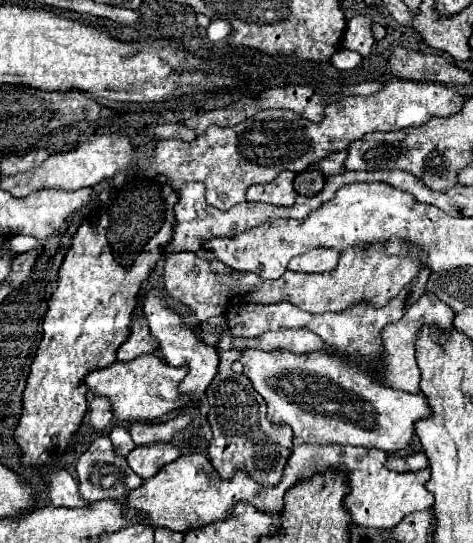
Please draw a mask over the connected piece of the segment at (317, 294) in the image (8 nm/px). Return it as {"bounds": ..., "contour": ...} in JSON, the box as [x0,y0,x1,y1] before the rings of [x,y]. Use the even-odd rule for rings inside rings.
{"bounds":[164,248,420,324],"contour":[[[368,248],[368,252],[356,252],[356,250],[348,250],[340,254],[340,262],[338,266],[328,272],[328,274],[298,274],[298,272],[286,272],[282,278],[278,280],[260,280],[260,276],[252,274],[252,272],[236,272],[232,268],[228,268],[226,264],[220,264],[218,260],[204,260],[198,258],[192,252],[178,252],[166,258],[166,266],[164,266],[164,288],[166,292],[180,300],[184,306],[188,306],[196,320],[202,324],[212,316],[220,316],[224,312],[228,312],[230,306],[236,304],[278,304],[278,302],[290,302],[294,306],[298,306],[300,310],[306,312],[344,312],[350,306],[356,304],[372,304],[376,308],[386,306],[392,298],[398,296],[398,292],[410,284],[418,272],[420,272],[420,264],[416,264],[416,260],[412,260],[412,256],[384,256],[384,248]]]}

